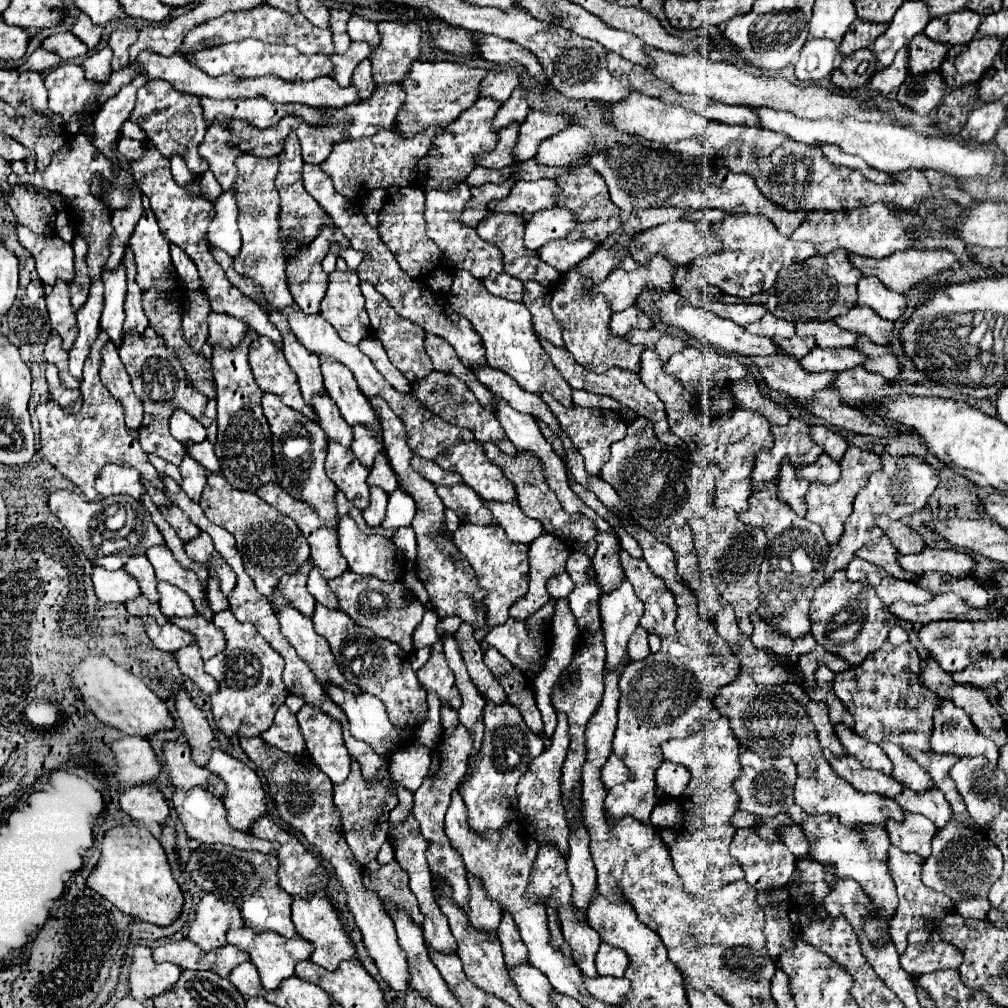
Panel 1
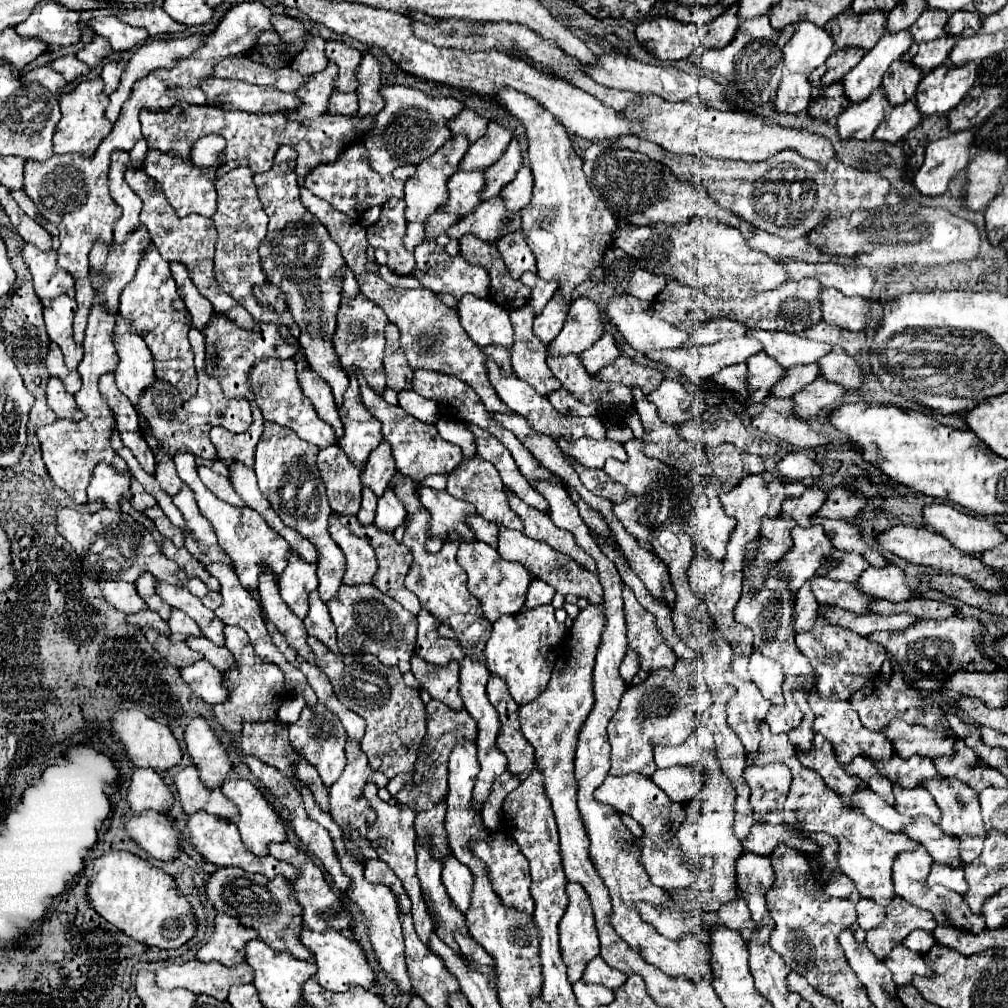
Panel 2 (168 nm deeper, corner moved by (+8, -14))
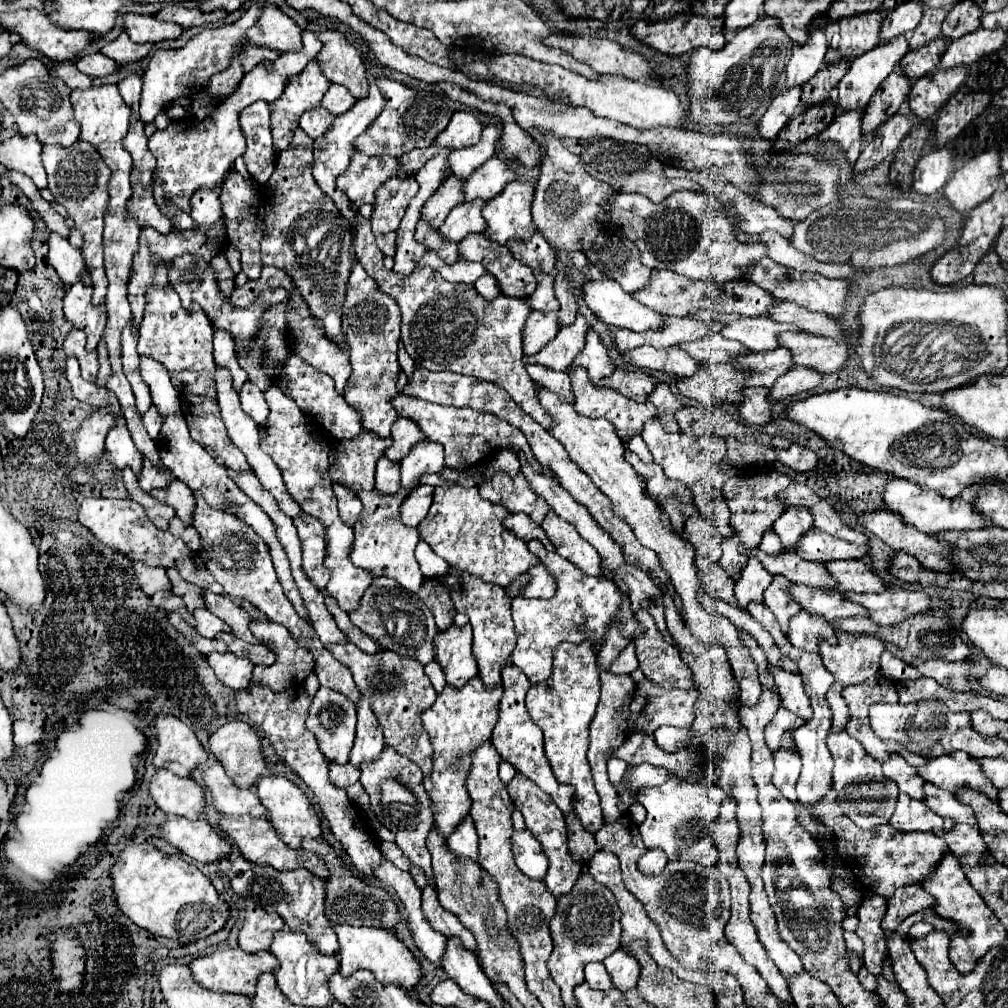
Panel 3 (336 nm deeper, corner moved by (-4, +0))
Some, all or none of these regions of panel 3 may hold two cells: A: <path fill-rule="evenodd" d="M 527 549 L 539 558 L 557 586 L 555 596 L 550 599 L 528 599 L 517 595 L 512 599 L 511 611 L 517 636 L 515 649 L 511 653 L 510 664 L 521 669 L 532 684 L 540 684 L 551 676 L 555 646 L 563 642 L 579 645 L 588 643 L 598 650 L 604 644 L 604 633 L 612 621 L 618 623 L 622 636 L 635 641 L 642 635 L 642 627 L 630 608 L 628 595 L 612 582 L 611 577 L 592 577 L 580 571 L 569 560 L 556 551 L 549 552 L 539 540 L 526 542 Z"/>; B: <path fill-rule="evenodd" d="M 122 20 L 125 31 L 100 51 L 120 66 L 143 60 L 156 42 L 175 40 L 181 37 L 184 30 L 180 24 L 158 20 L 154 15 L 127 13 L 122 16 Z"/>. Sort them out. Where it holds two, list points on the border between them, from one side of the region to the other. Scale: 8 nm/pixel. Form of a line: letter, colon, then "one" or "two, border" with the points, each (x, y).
A: one
B: two, border (126, 30), (126, 33), (134, 41), (139, 43), (151, 42), (153, 44)

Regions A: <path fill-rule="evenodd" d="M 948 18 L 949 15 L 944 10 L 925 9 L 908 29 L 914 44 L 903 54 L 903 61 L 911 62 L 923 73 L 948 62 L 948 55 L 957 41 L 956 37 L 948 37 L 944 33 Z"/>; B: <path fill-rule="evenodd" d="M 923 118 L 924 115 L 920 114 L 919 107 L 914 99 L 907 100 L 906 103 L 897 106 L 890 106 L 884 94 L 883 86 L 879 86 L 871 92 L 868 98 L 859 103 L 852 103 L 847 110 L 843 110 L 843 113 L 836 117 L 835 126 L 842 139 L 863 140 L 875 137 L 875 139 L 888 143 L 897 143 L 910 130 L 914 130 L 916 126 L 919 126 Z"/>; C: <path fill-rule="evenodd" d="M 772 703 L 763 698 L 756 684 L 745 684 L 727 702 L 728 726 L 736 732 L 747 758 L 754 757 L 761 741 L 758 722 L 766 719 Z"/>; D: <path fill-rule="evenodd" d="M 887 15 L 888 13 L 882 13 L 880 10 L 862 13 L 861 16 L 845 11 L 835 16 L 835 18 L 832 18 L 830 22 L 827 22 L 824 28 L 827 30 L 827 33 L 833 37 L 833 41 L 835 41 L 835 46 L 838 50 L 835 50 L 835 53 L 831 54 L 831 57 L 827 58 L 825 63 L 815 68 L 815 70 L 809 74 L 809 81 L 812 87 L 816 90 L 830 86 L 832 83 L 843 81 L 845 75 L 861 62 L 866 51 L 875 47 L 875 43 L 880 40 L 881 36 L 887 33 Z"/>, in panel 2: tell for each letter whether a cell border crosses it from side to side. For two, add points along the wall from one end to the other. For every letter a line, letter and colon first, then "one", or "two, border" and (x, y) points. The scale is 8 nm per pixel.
A: two, border (944, 35), (926, 42), (914, 43)
B: two, border (890, 106), (885, 111), (884, 118), (872, 133), (873, 136)
C: one
D: two, border (838, 49), (842, 46), (855, 46), (861, 47), (865, 51)

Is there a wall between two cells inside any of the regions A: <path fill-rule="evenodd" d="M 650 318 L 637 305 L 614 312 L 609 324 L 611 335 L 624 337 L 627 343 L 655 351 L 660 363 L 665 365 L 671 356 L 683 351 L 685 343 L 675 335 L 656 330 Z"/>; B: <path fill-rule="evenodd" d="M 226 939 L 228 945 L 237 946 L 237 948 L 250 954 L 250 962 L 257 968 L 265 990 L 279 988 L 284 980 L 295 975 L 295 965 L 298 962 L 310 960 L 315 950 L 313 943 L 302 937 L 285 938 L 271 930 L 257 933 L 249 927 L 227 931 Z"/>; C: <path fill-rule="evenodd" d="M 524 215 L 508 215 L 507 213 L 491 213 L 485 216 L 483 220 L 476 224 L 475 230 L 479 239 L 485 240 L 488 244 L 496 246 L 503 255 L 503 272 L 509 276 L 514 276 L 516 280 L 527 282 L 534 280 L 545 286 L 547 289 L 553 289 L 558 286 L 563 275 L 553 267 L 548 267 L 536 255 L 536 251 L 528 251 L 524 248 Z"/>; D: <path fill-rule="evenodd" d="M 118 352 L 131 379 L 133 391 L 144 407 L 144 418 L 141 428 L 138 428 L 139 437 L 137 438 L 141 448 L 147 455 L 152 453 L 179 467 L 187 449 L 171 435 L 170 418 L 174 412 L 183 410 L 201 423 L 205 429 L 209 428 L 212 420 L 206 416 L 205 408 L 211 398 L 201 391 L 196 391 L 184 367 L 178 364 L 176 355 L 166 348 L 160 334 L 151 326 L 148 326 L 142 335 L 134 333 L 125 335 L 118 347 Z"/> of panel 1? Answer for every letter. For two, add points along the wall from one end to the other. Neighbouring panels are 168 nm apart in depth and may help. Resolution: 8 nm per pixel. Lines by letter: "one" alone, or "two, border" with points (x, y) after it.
A: two, border (652, 327), (648, 329), (633, 328), (623, 336)
B: one
C: one
D: one

